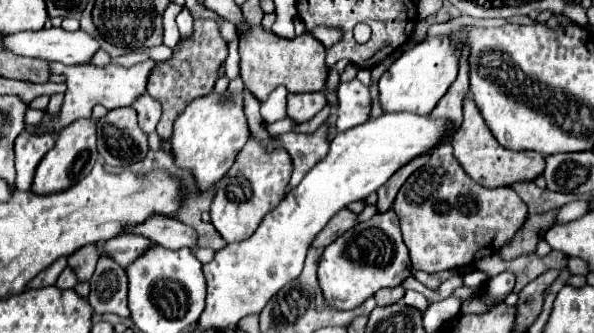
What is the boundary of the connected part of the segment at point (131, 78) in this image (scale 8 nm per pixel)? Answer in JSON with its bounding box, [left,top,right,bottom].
[41,59,157,131]

